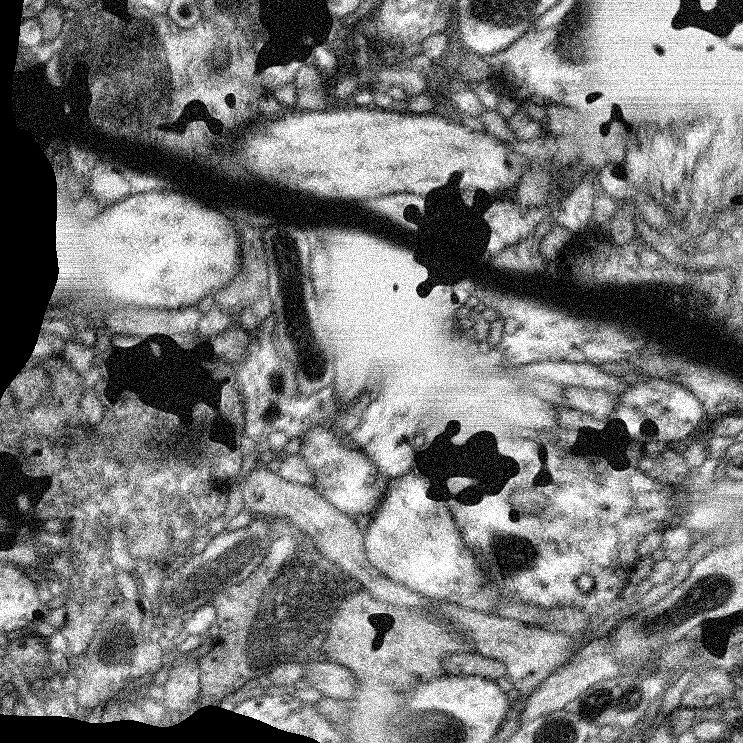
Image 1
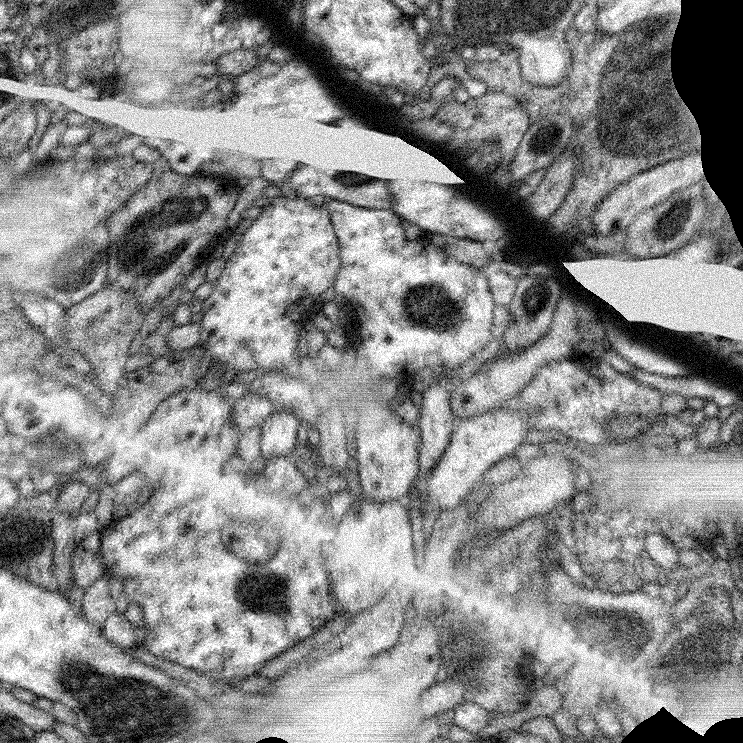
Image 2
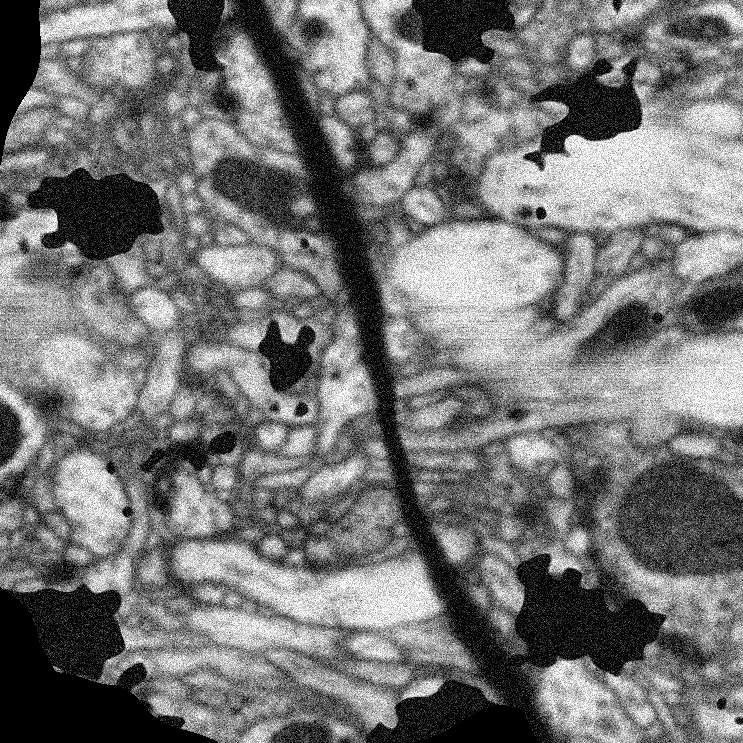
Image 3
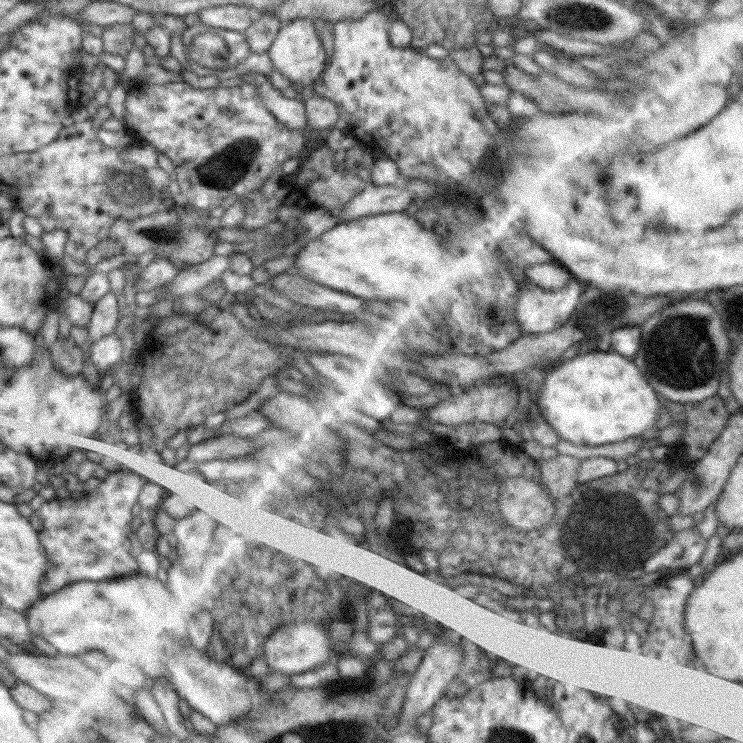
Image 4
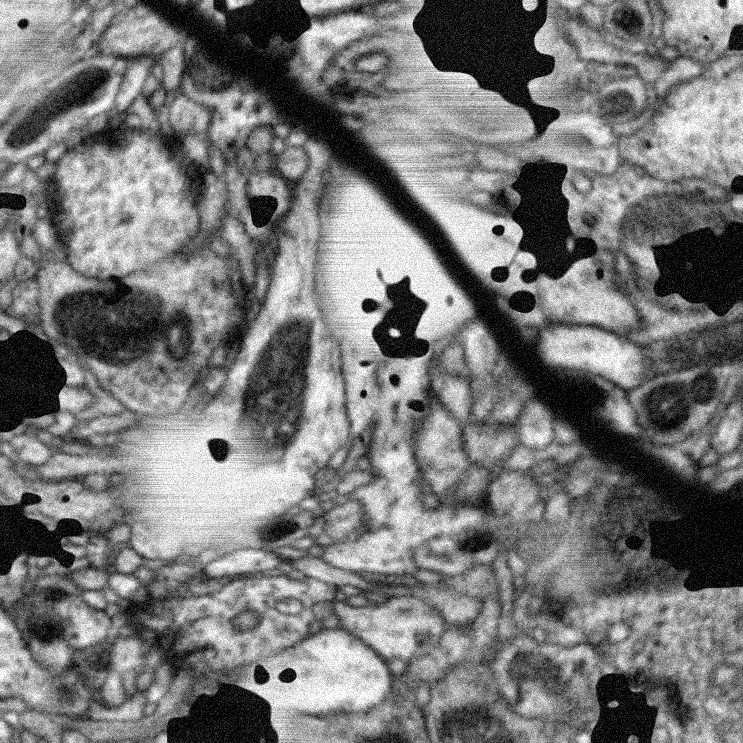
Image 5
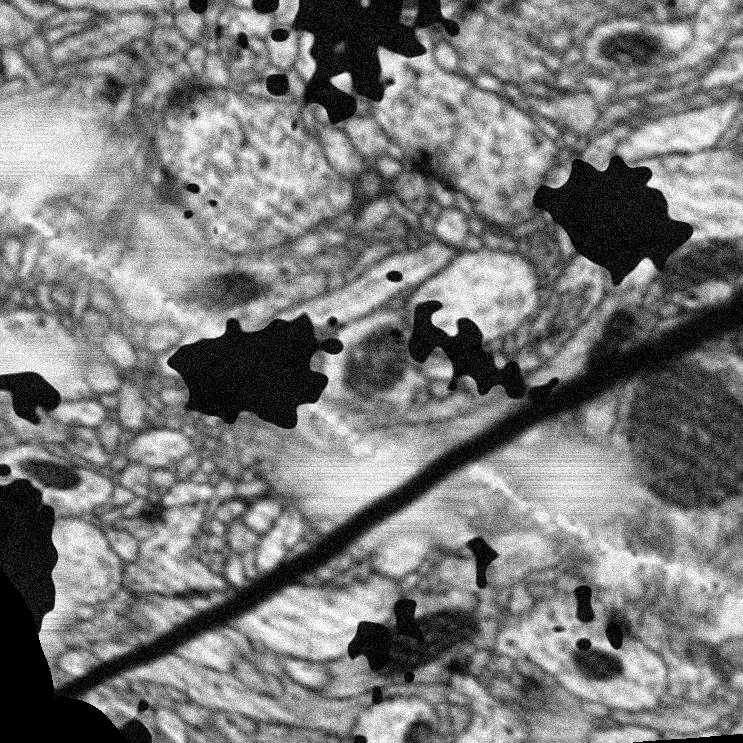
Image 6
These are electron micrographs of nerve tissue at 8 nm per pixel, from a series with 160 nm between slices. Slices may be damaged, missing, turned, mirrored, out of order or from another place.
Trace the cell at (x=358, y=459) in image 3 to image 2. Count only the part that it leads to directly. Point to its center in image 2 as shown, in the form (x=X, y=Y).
(x=279, y=435)

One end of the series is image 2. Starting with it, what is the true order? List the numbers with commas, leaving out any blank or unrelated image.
2, 1, 5, 3, 6, 4

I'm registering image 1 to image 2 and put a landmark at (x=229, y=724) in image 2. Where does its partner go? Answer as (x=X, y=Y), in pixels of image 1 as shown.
(x=572, y=677)

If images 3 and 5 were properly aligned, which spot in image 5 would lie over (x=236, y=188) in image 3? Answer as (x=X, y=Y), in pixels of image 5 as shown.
(x=76, y=329)

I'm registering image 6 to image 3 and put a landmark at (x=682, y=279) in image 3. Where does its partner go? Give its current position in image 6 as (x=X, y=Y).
(x=653, y=277)

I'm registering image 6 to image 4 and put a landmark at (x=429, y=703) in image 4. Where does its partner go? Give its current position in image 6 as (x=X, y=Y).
(x=496, y=606)

